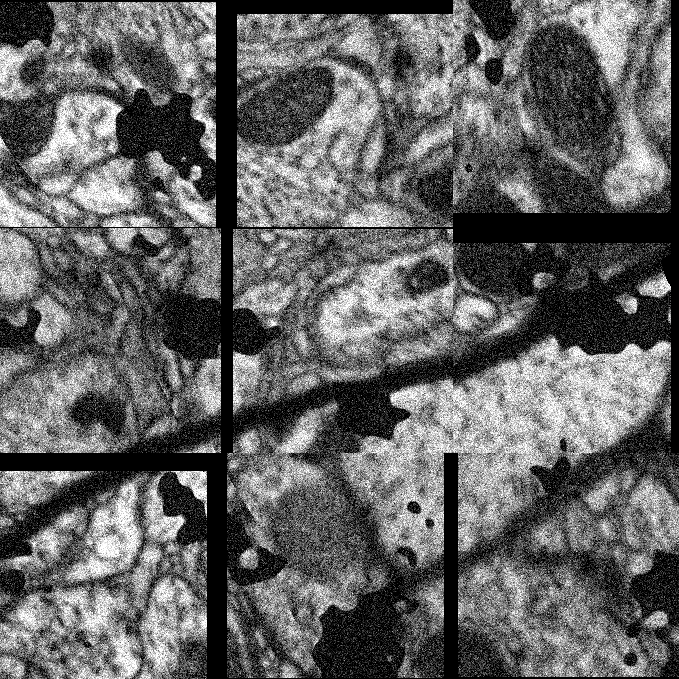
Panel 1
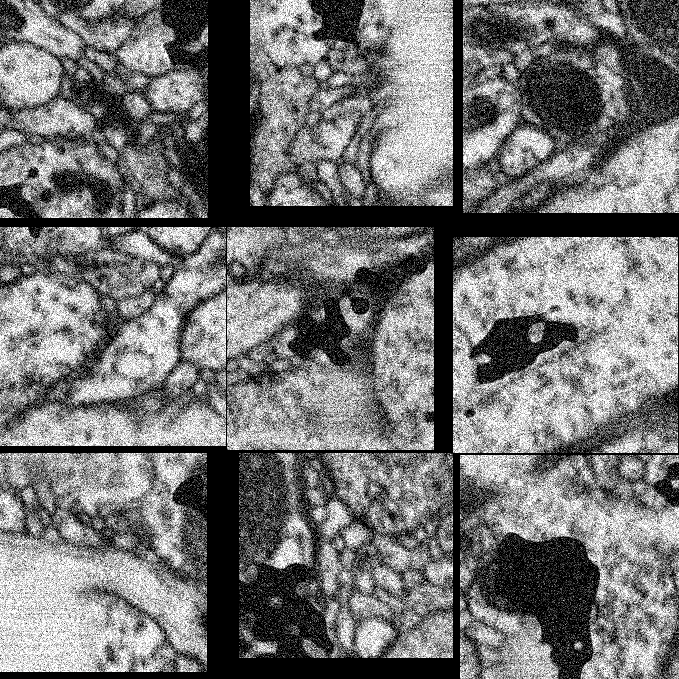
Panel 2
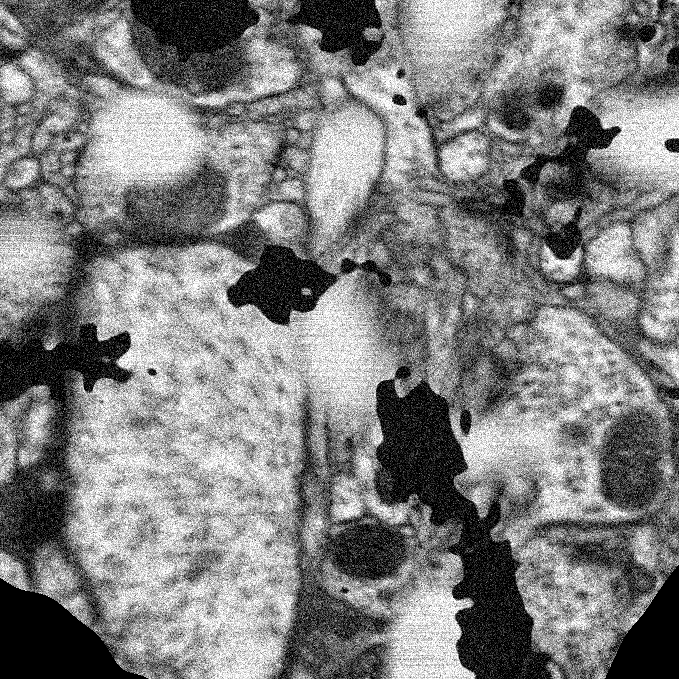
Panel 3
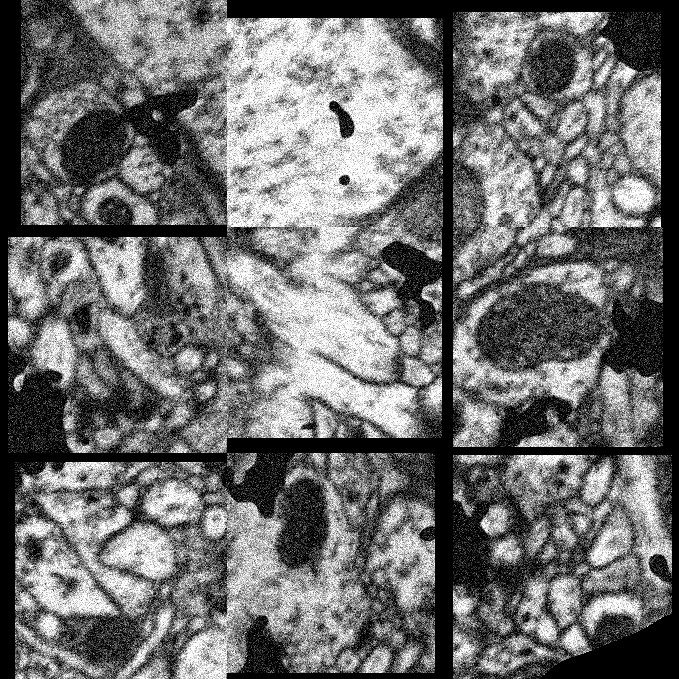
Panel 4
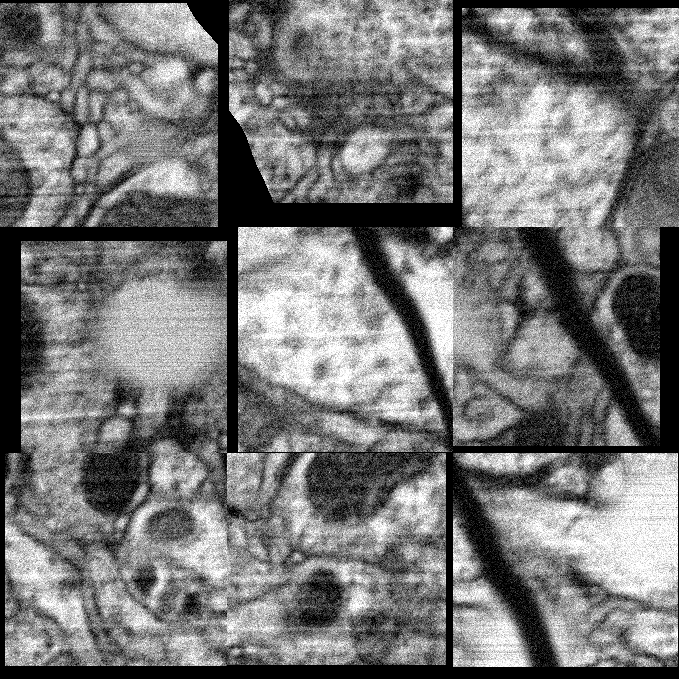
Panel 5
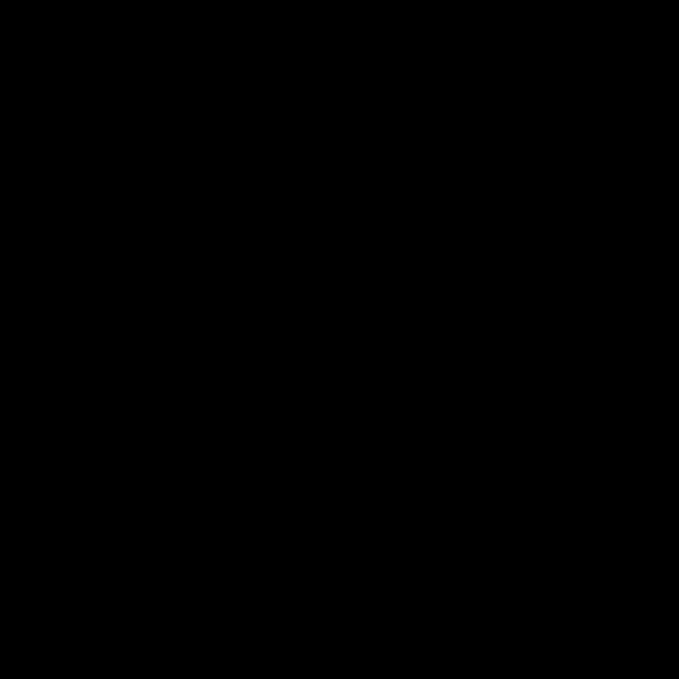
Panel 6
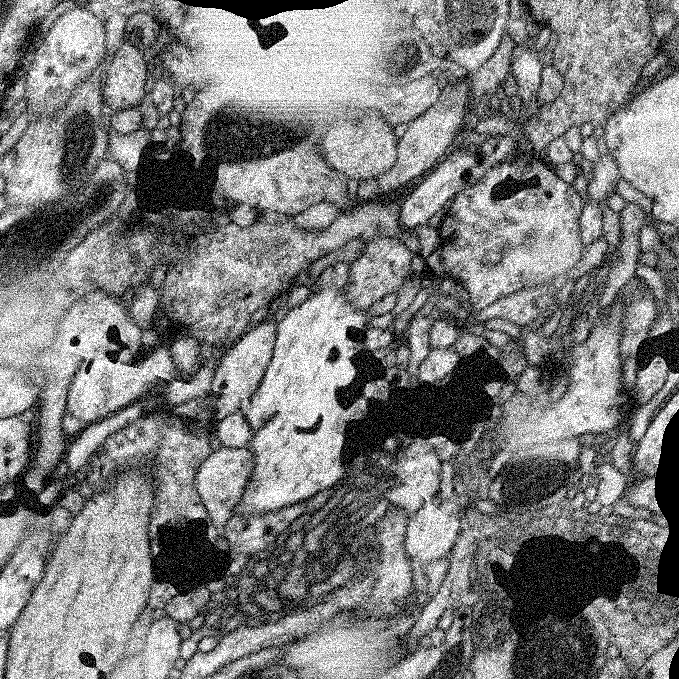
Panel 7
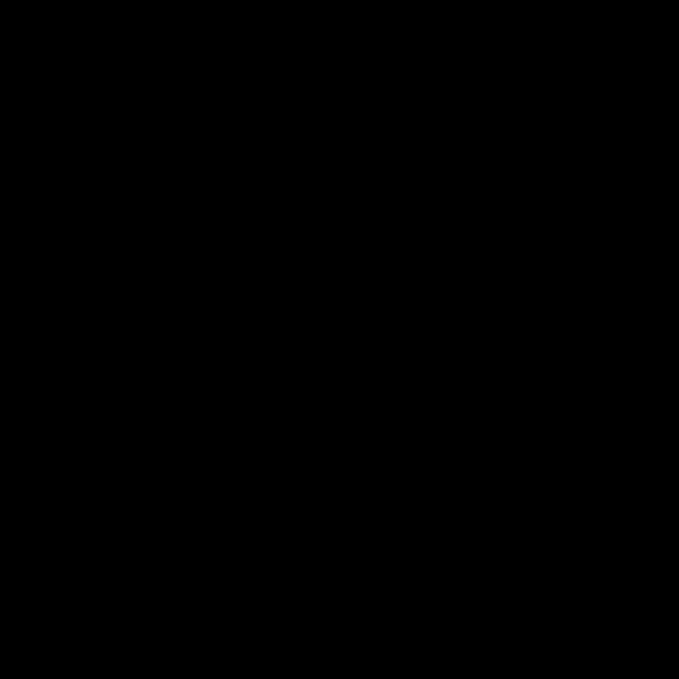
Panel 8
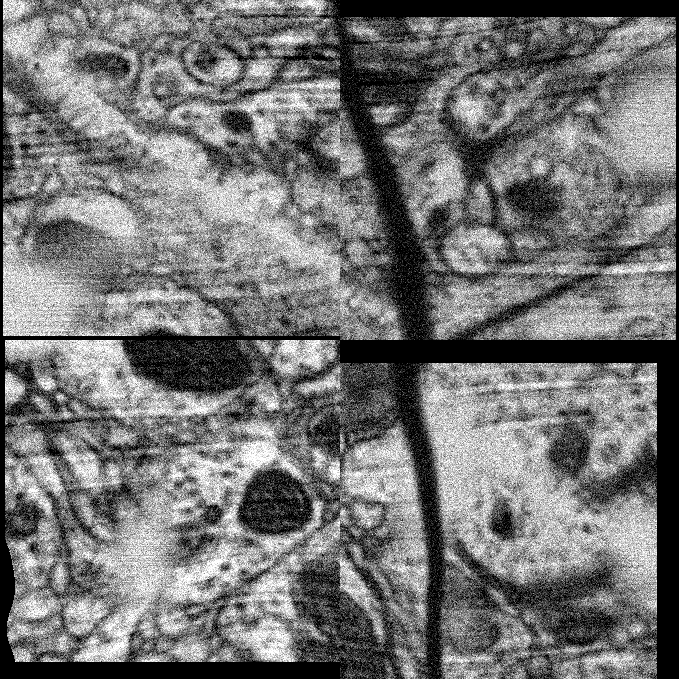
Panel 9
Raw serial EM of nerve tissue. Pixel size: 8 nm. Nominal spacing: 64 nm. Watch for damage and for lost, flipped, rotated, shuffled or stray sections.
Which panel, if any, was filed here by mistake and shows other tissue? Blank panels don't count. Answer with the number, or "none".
7

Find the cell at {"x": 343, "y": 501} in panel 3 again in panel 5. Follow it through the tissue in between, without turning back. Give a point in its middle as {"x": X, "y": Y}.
{"x": 177, "y": 471}

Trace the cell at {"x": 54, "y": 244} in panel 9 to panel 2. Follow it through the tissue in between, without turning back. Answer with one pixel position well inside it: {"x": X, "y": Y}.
{"x": 19, "y": 77}

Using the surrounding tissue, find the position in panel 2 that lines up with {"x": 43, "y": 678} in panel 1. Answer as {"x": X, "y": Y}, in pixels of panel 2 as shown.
{"x": 45, "y": 489}

